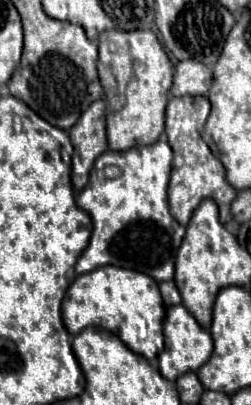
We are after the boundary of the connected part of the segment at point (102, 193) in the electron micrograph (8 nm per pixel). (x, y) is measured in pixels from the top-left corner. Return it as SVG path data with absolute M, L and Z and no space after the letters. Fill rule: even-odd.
M156 141L128 151L102 153L90 181L76 203L92 217L92 237L76 263L76 273L88 273L102 265L136 269L156 281L174 277L174 257L184 237L184 227L168 211L168 179L172 169L172 149L168 141Z

